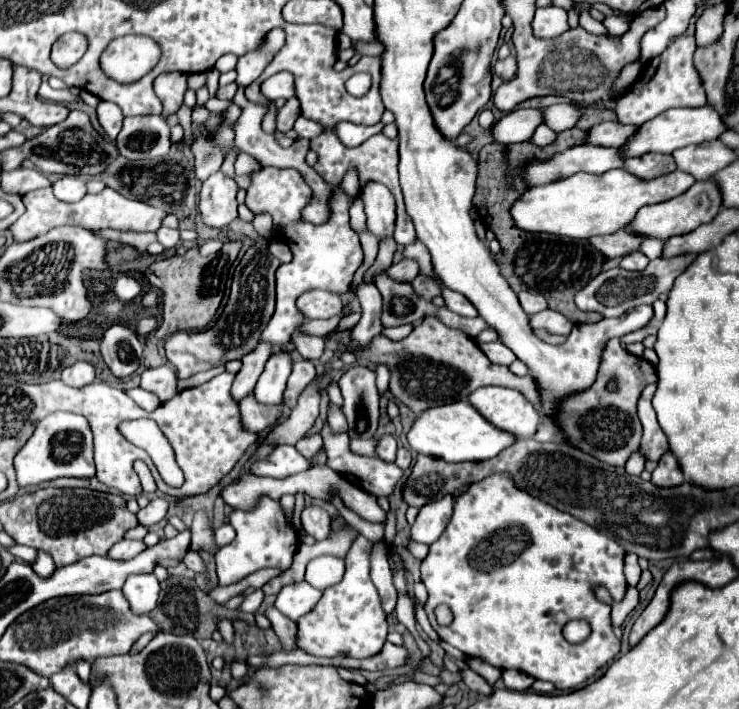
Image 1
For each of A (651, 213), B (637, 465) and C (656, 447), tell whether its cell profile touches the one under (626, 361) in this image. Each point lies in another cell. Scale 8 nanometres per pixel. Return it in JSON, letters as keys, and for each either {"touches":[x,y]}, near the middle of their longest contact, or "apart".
{"A":"apart","B":{"touches":[629,455]},"C":{"touches":[638,414]}}

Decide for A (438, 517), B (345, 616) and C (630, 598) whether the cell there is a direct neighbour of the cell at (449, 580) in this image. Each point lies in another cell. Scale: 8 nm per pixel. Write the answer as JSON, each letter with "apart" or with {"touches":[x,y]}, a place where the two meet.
{"A":{"touches":[448,522]},"B":"apart","C":{"touches":[623,597]}}

